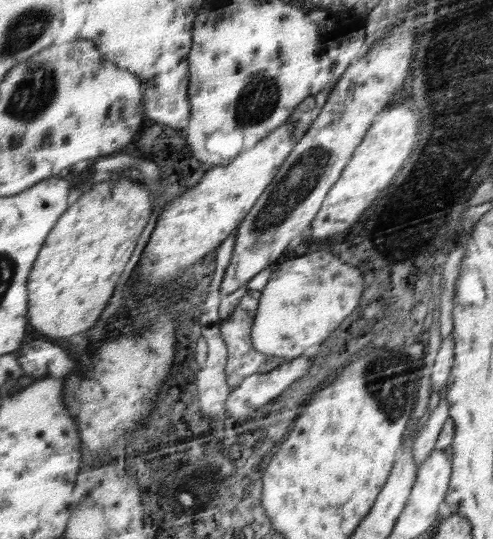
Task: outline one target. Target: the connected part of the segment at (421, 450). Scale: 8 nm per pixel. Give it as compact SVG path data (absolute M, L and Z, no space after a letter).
M443 397L438 405L429 416L427 424L421 428L414 440L414 459L419 467L429 458L433 451L437 450L439 433L445 422L450 419L448 400Z

